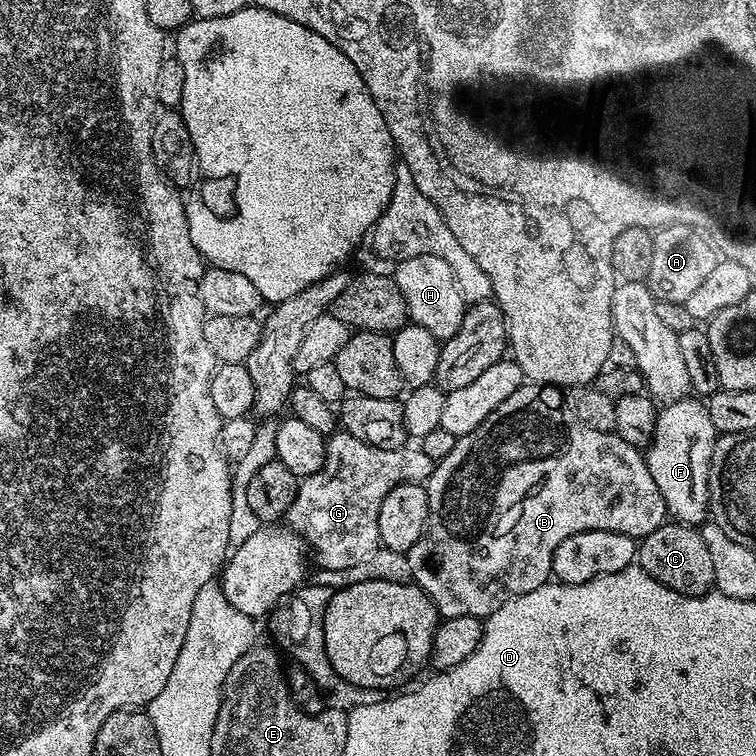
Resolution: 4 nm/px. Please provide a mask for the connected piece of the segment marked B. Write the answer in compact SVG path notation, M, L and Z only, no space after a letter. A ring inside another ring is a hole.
M526 382L478 430L470 430L470 434L457 439L454 450L446 454L446 458L435 461L432 475L426 481L428 489L428 501L430 510L428 511L428 525L418 538L415 546L406 553L412 571L411 583L418 585L430 598L430 602L435 606L437 613L441 617L449 616L478 616L487 618L494 614L506 602L518 598L522 594L530 594L530 590L538 590L538 586L549 583L552 576L552 559L554 550L558 550L558 545L566 542L570 534L582 534L590 530L606 530L607 532L617 532L643 538L650 535L658 526L666 523L668 507L654 482L654 478L648 469L648 461L642 455L641 449L630 446L616 432L603 432L602 430L590 430L574 415L568 407L565 393L561 389L550 384L533 384Z

